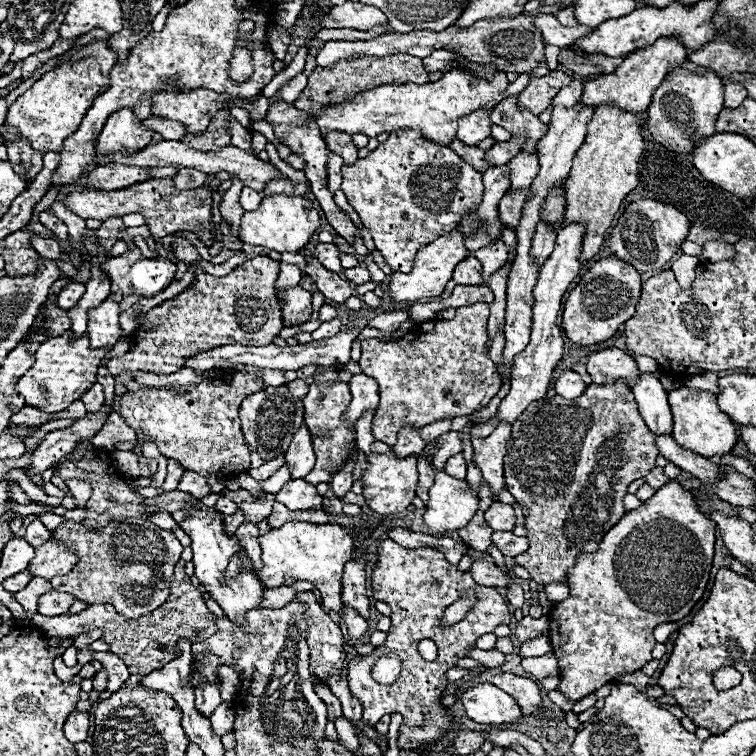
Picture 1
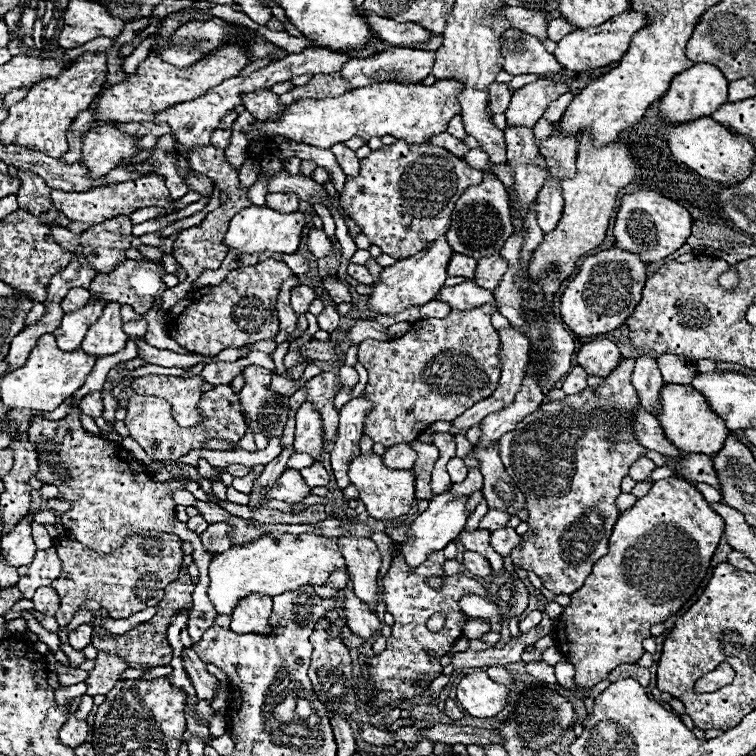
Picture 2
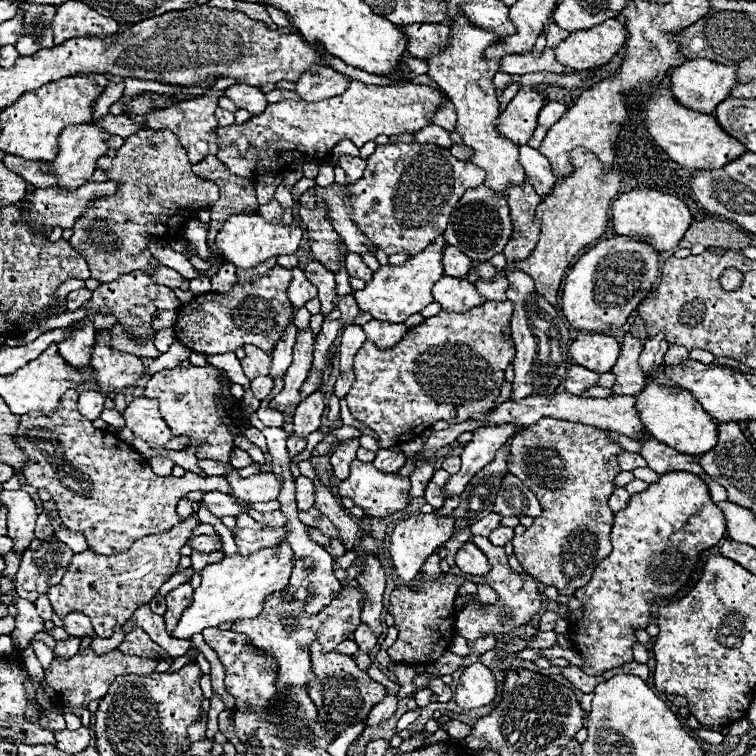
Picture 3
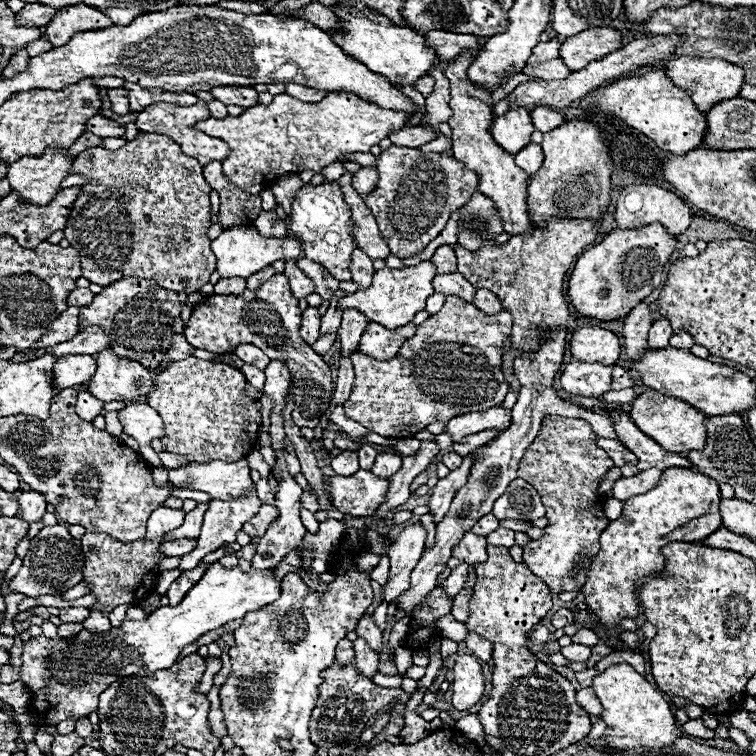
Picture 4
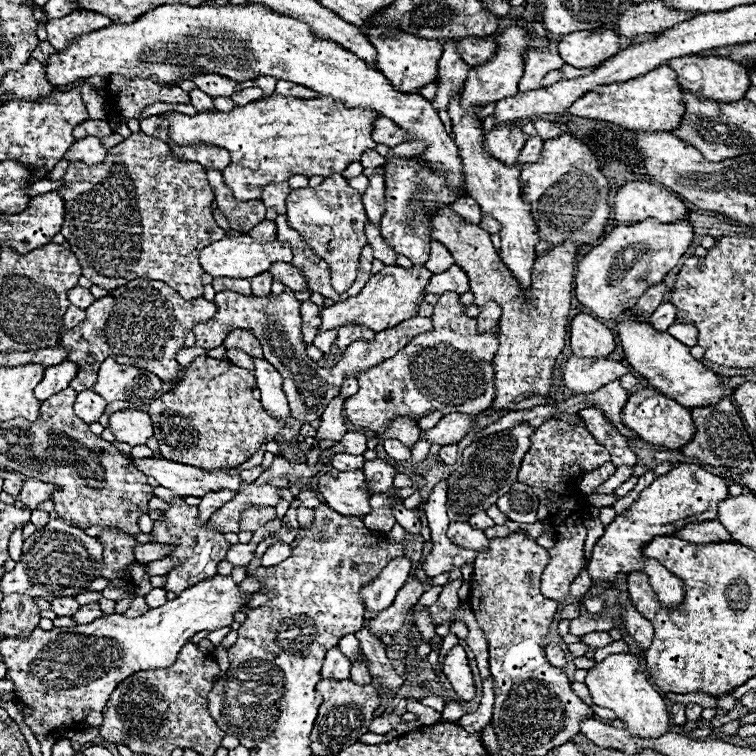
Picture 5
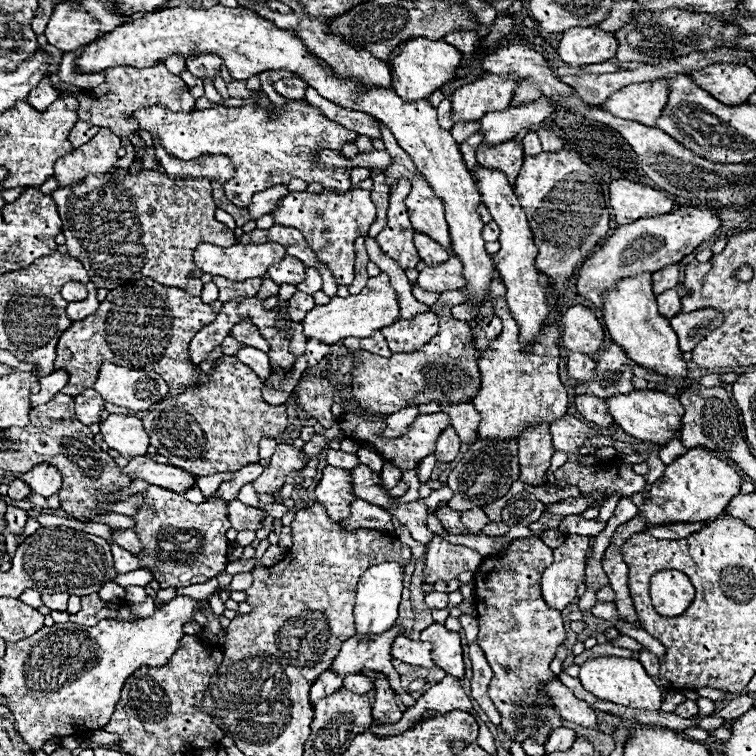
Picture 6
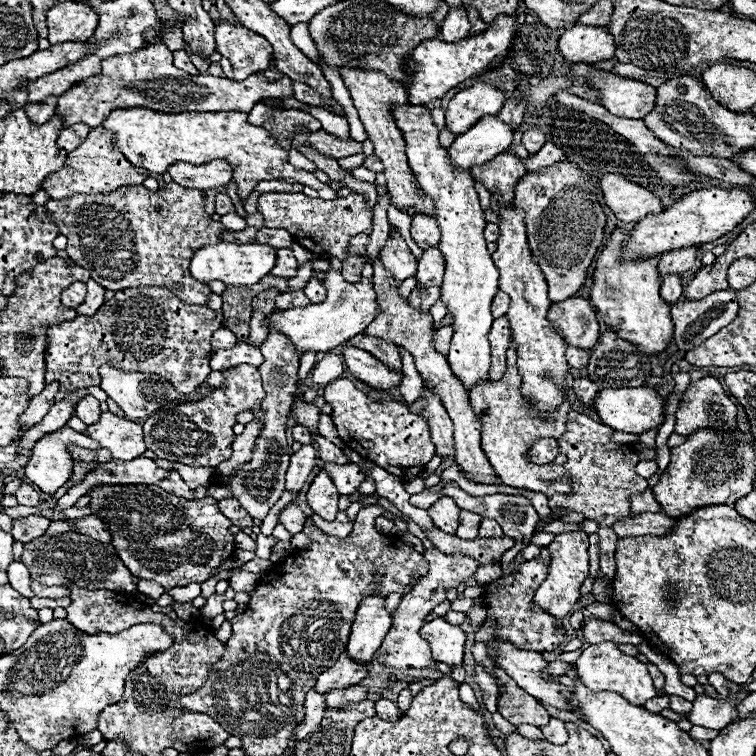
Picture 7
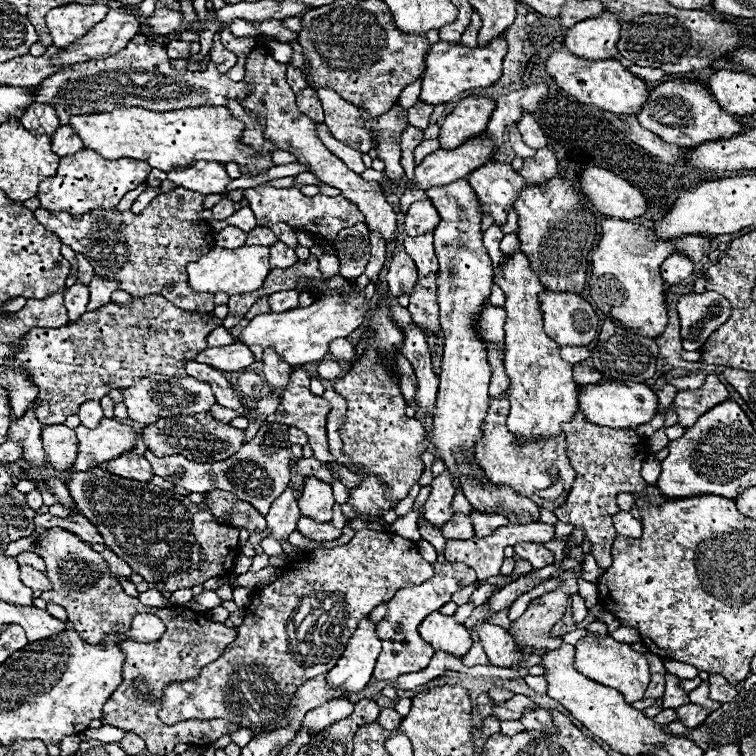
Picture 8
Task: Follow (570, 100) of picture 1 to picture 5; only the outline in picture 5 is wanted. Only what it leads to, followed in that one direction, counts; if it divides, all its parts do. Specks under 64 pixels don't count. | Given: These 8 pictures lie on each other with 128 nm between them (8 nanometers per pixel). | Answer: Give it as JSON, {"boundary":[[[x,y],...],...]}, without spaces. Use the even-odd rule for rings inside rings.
{"boundary":[[[546,118],[534,120],[532,124],[536,126],[538,136],[540,136],[542,140],[550,140],[550,138],[556,138],[556,136],[560,136],[560,134],[562,134],[562,132],[560,132],[560,128],[558,128],[558,124],[556,124],[556,122],[550,122],[550,120],[546,120]]]}

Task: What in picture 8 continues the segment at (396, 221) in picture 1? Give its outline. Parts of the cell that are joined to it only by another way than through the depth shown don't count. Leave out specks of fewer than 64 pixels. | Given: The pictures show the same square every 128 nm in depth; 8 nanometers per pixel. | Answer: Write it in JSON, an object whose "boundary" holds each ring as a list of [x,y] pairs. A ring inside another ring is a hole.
{"boundary":[[[398,250],[396,256],[392,258],[390,266],[388,266],[388,274],[386,274],[386,284],[392,296],[400,296],[400,294],[410,294],[414,290],[418,282],[418,274],[416,274],[416,266],[414,260],[404,252]]]}

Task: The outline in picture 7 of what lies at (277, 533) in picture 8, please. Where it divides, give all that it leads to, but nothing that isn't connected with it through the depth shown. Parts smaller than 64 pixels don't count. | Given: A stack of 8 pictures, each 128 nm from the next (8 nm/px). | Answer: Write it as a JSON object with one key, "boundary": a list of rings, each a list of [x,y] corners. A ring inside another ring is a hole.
{"boundary":[[[312,444],[302,446],[296,454],[292,454],[290,468],[286,472],[286,490],[292,494],[290,504],[296,502],[298,492],[302,490],[306,478],[310,476],[312,468],[314,468],[314,458],[316,458],[316,448]]]}

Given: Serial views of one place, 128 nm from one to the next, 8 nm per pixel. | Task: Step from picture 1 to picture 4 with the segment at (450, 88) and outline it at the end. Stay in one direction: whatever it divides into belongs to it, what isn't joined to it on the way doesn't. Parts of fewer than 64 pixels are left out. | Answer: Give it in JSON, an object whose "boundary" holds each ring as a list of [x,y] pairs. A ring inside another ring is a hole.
{"boundary":[[[332,92],[320,102],[302,102],[288,94],[278,94],[264,106],[246,108],[240,116],[206,118],[194,124],[208,136],[220,138],[230,146],[230,158],[222,162],[228,180],[248,192],[260,194],[264,184],[274,182],[286,174],[300,174],[304,170],[322,172],[334,162],[348,162],[342,156],[356,152],[370,152],[374,144],[388,136],[388,132],[402,128],[408,116],[396,110],[386,110],[352,96],[352,92]]]}

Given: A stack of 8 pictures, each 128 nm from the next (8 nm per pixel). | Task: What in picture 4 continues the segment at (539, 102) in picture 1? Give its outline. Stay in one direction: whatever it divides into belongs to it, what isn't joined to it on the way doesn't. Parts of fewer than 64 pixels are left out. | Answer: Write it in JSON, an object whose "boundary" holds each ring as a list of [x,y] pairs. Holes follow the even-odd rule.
{"boundary":[[[526,108],[510,110],[504,116],[492,122],[492,136],[500,148],[508,154],[520,152],[530,142],[530,134],[534,132],[530,112]]]}

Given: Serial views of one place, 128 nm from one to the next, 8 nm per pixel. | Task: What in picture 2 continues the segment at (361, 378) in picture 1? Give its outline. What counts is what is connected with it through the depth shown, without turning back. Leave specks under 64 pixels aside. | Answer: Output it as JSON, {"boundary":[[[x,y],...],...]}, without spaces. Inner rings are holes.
{"boundary":[[[362,396],[352,398],[342,410],[340,410],[340,426],[338,426],[338,438],[334,442],[334,448],[330,452],[330,464],[334,478],[340,488],[346,488],[350,484],[348,480],[348,464],[360,456],[358,442],[362,438],[364,428],[364,416],[370,410],[370,402],[366,402]]]}

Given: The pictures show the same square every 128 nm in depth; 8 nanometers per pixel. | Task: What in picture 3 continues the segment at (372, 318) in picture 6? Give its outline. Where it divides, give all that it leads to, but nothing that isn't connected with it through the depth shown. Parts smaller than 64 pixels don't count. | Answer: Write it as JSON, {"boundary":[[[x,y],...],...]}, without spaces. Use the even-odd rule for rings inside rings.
{"boundary":[[[428,246],[424,252],[416,254],[404,266],[382,266],[374,272],[372,282],[366,284],[364,290],[352,292],[360,310],[370,312],[376,320],[386,322],[404,322],[410,314],[422,312],[434,298],[432,298],[432,284],[442,276],[442,246]]]}

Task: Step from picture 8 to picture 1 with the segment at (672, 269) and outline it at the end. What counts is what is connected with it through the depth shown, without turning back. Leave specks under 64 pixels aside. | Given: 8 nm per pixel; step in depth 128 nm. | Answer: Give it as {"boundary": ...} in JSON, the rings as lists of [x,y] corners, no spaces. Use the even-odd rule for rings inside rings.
{"boundary":[[[644,372],[638,376],[632,392],[634,392],[638,410],[646,422],[646,426],[652,432],[670,434],[672,414],[670,414],[670,406],[668,406],[668,394],[662,388],[660,380],[652,372]]]}

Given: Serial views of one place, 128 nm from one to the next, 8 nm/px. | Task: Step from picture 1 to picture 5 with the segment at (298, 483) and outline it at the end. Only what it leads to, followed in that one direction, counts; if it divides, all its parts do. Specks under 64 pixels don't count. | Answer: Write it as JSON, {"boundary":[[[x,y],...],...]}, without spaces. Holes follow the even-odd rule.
{"boundary":[[[134,458],[134,464],[146,476],[156,478],[160,486],[176,492],[178,496],[204,496],[204,492],[216,488],[240,488],[240,474],[234,468],[224,472],[204,472],[164,458]]]}

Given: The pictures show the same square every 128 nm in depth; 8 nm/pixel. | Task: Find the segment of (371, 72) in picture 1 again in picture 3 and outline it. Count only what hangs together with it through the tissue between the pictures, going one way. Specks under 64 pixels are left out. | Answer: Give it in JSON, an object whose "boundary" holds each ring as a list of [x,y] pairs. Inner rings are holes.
{"boundary":[[[272,90],[272,92],[268,92],[268,94],[266,94],[268,104],[280,102],[280,100],[284,100],[284,98],[288,98],[288,100],[300,100],[300,98],[296,96],[296,92],[290,92],[290,90]]]}

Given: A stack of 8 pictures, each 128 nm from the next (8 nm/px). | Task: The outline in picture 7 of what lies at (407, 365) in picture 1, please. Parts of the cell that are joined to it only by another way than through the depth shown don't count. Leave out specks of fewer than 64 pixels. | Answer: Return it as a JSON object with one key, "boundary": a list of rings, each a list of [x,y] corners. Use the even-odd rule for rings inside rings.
{"boundary":[[[444,326],[436,332],[436,350],[448,354],[448,344],[450,344],[450,338],[452,338],[452,326]],[[346,346],[342,350],[344,362],[350,368],[350,372],[366,382],[368,386],[376,388],[376,390],[392,390],[394,386],[398,386],[402,382],[402,374],[400,372],[392,372],[388,368],[384,368],[384,364],[380,364],[370,352],[364,352],[360,348],[354,346]]]}

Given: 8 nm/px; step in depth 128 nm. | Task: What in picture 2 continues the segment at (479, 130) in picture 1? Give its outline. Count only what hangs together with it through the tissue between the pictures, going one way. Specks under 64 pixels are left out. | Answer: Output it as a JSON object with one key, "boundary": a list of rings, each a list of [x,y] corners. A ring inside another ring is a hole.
{"boundary":[[[494,82],[490,88],[490,112],[492,114],[500,114],[508,108],[512,98],[512,90],[506,88],[506,84],[498,84]],[[456,114],[450,122],[448,122],[448,130],[446,130],[450,136],[456,136],[456,138],[466,138],[466,132],[464,132],[464,124],[462,124],[462,116]]]}

